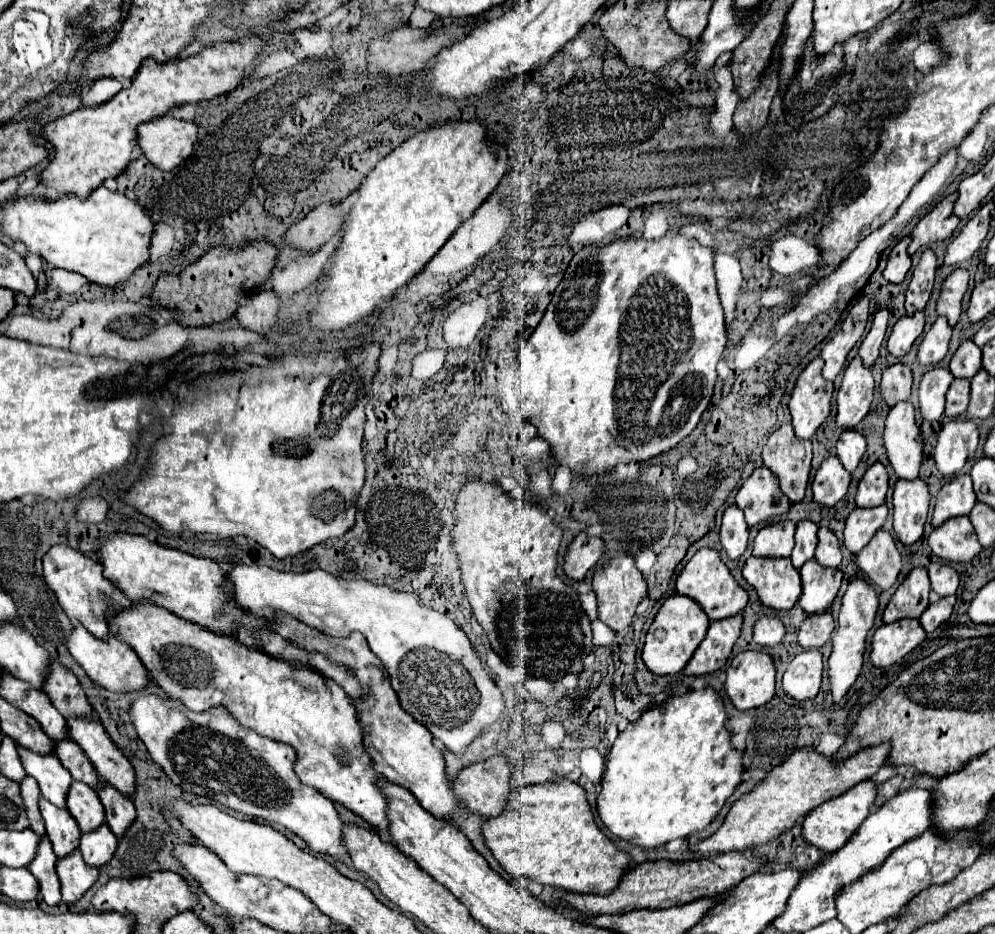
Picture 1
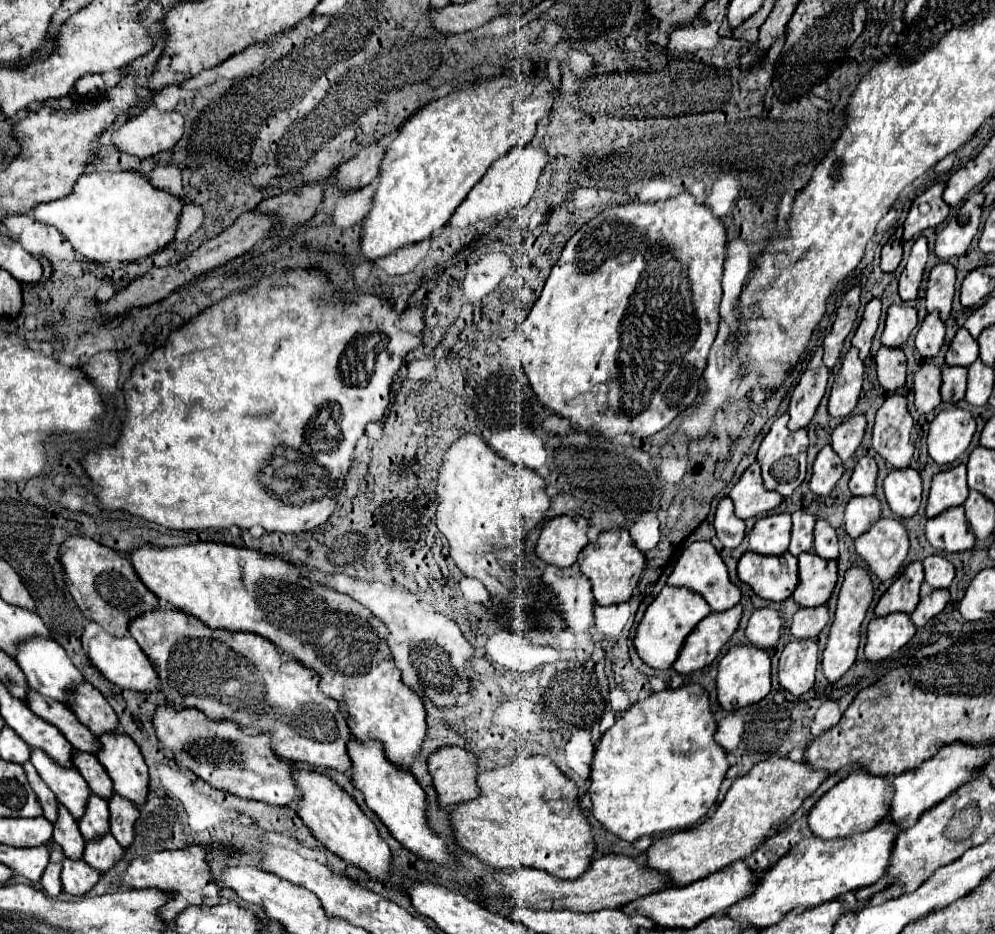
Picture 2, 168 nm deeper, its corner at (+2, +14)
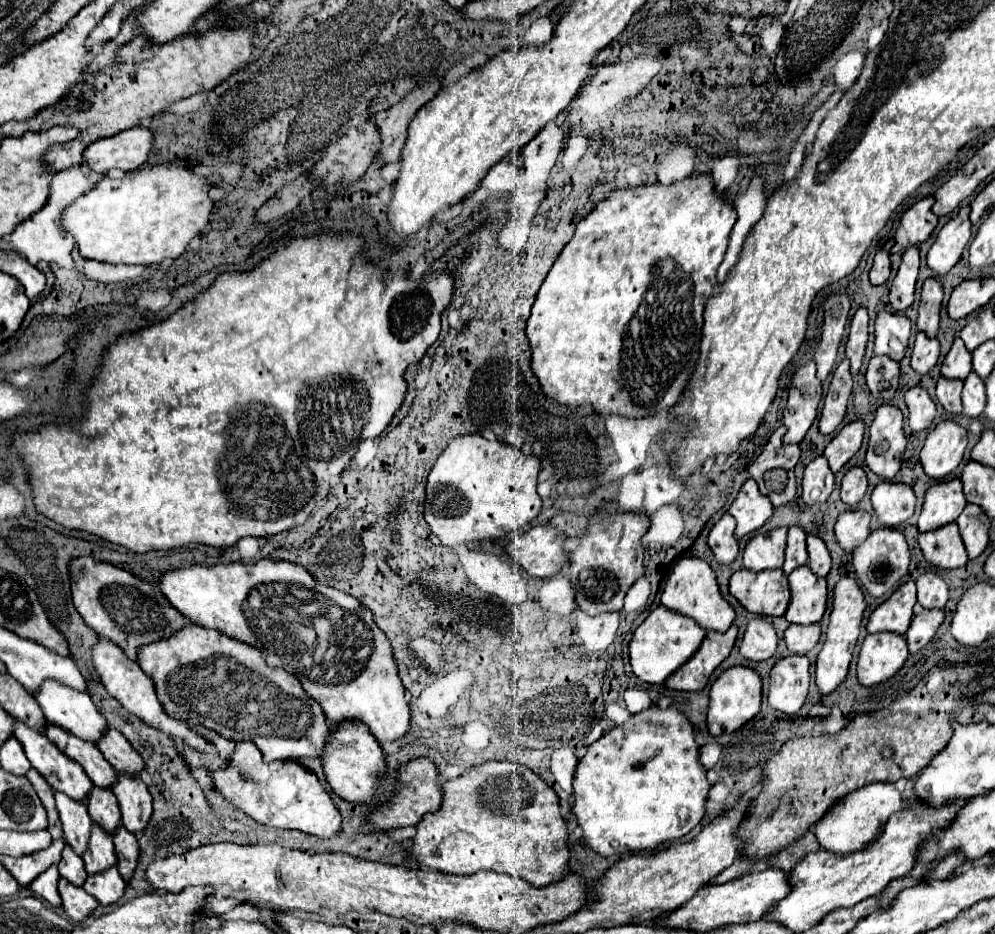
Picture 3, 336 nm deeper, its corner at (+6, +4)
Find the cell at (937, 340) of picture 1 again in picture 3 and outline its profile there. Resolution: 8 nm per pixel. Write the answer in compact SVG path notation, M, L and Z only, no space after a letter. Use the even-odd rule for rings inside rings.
M918 332L916 340L914 340L914 350L912 350L910 366L916 372L920 372L920 374L928 374L936 366L938 356L940 356L938 340L936 338L930 340L930 338L926 338L924 332Z

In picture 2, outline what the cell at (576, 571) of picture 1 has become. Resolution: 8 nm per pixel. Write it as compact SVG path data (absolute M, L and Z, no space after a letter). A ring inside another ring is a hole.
M558 516L544 524L536 542L536 554L548 564L560 568L572 566L588 546L588 528L590 524L582 516Z

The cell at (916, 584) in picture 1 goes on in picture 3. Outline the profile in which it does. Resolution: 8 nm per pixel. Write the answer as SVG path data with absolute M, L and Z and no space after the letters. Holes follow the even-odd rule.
M906 582L884 604L880 604L872 612L866 630L870 634L894 632L894 634L904 636L910 626L910 620L912 620L912 606L914 604L916 604L916 584Z

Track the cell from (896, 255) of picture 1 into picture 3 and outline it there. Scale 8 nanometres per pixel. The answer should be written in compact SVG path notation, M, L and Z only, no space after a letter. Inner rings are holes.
M882 248L876 256L874 256L874 264L872 264L872 270L870 270L870 282L874 286L878 284L884 284L890 276L890 252L888 248Z

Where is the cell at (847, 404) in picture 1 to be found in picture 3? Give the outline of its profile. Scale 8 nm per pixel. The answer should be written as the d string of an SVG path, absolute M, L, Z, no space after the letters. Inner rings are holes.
M844 358L832 374L832 382L830 382L830 388L824 400L820 420L818 420L818 430L822 434L832 434L840 426L846 414L846 402L850 398L850 392L852 392L850 362Z

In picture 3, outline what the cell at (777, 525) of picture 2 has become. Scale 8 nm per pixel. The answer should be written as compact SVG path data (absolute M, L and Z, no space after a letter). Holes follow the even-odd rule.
M786 528L756 534L744 548L744 568L752 572L782 568L786 548Z

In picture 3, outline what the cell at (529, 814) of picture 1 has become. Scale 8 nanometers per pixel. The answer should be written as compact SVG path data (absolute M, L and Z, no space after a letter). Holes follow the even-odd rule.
M484 762L480 766L472 766L470 772L442 784L440 810L428 812L420 820L406 852L408 858L420 866L446 874L476 874L478 870L492 870L522 878L540 888L566 876L570 860L566 838L568 832L560 816L558 796L540 776L514 762Z

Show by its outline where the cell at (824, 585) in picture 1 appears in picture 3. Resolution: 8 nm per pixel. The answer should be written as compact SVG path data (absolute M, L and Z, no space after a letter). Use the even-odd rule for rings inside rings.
M800 566L788 580L792 598L784 618L792 624L820 622L826 610L826 578L816 576L808 566Z

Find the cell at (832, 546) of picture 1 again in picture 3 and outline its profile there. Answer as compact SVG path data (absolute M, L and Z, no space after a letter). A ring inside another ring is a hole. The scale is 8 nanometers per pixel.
M808 534L806 538L806 550L808 550L808 566L816 576L826 576L830 572L830 552L826 544L814 536Z

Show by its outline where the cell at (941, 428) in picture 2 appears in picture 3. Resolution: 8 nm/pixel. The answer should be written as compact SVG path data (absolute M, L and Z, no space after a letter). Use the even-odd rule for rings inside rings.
M952 420L940 422L928 432L920 462L930 478L942 478L950 474L960 462L968 444L968 434Z

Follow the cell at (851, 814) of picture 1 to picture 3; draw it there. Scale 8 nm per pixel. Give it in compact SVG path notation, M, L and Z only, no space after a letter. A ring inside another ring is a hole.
M876 782L876 784L864 786L856 792L852 792L840 804L836 804L832 814L826 814L814 826L814 834L818 836L818 842L822 844L822 848L836 852L836 854L852 854L860 848L866 848L880 834L880 828L884 828L890 814L894 814L902 808L904 808L904 802L902 802L902 796L898 794L898 790L894 788L894 784Z

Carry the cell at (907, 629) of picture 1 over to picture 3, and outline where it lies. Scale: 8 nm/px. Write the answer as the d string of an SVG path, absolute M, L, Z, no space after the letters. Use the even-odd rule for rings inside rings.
M878 632L868 634L862 642L858 664L856 664L856 678L862 686L878 686L904 666L908 658L908 644L906 638L892 632Z

